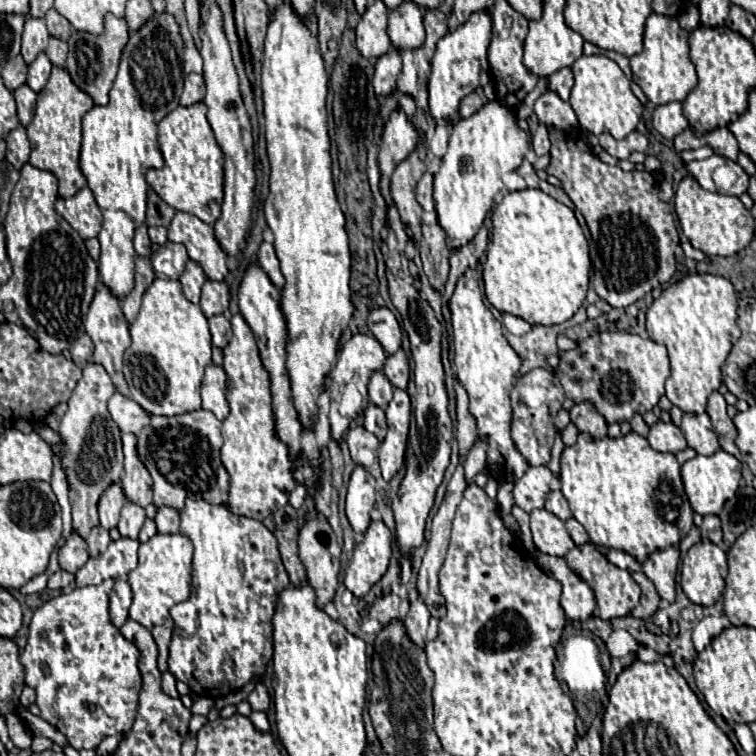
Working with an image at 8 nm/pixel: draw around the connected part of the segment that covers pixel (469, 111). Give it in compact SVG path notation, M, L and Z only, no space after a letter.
M479 88L479 90L475 90L475 94L469 94L467 98L463 98L463 102L459 106L459 114L461 114L461 118L469 118L477 110L481 110L485 104L487 104L487 98L485 98L483 90Z

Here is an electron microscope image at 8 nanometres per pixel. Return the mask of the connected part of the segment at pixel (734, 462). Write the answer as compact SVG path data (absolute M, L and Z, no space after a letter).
M717 450L713 456L695 456L693 460L687 460L681 466L681 478L691 508L701 516L709 516L709 514L717 516L723 504L736 495L742 479L741 470L741 462L723 450Z

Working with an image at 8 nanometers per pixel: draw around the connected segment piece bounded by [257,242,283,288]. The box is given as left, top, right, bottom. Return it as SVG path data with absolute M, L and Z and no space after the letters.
M263 242L261 248L259 248L259 254L257 254L257 262L259 266L267 272L267 276L271 278L271 282L281 288L283 286L283 274L279 270L279 260L275 256L275 250L273 250L273 244L269 242Z

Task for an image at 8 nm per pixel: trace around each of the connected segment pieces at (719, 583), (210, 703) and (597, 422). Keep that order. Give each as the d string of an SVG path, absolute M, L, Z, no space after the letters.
M699 542L683 560L681 588L693 604L713 606L725 590L723 574L727 574L725 552L713 542Z
M202 696L193 702L193 705L190 708L190 710L193 715L207 716L213 706L214 706L214 700Z
M587 402L575 404L569 416L571 424L575 424L579 432L591 436L593 440L601 440L607 436L607 424L603 422L603 418L599 418L599 414L595 414L595 410L591 410L591 406L587 406Z

